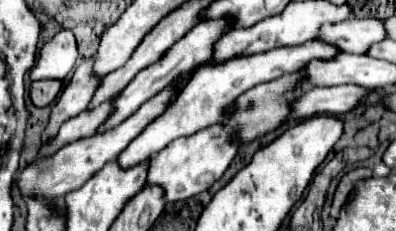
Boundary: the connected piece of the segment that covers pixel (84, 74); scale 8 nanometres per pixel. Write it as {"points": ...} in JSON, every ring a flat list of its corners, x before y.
{"points":[[94,58,92,60,84,60,82,64,76,66,70,82,66,84,64,92,60,94,58,102,52,106,52,114,50,114,50,124,42,136,42,140,52,138,60,124,66,122,68,118,80,114,82,110,86,110,90,98,94,98,94,90,98,88,98,82,102,78,98,78,94,74]]}

